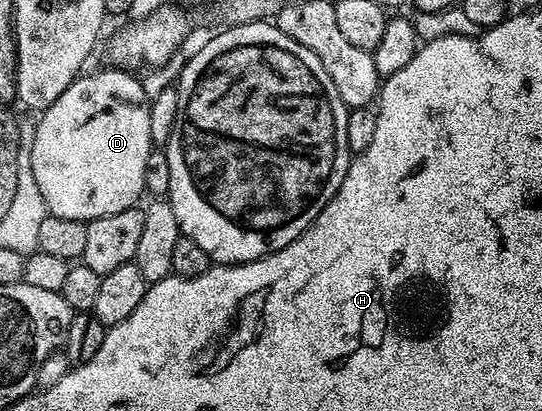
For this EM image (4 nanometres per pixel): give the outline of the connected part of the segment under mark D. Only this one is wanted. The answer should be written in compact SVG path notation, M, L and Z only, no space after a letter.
M124 68L97 70L94 74L82 73L40 115L37 131L29 142L31 148L31 172L39 192L43 192L45 209L49 214L63 220L89 222L99 216L111 216L115 212L132 210L145 194L143 168L147 156L154 150L151 140L151 116L143 101L132 102L129 98L146 97L141 87L141 78Z

